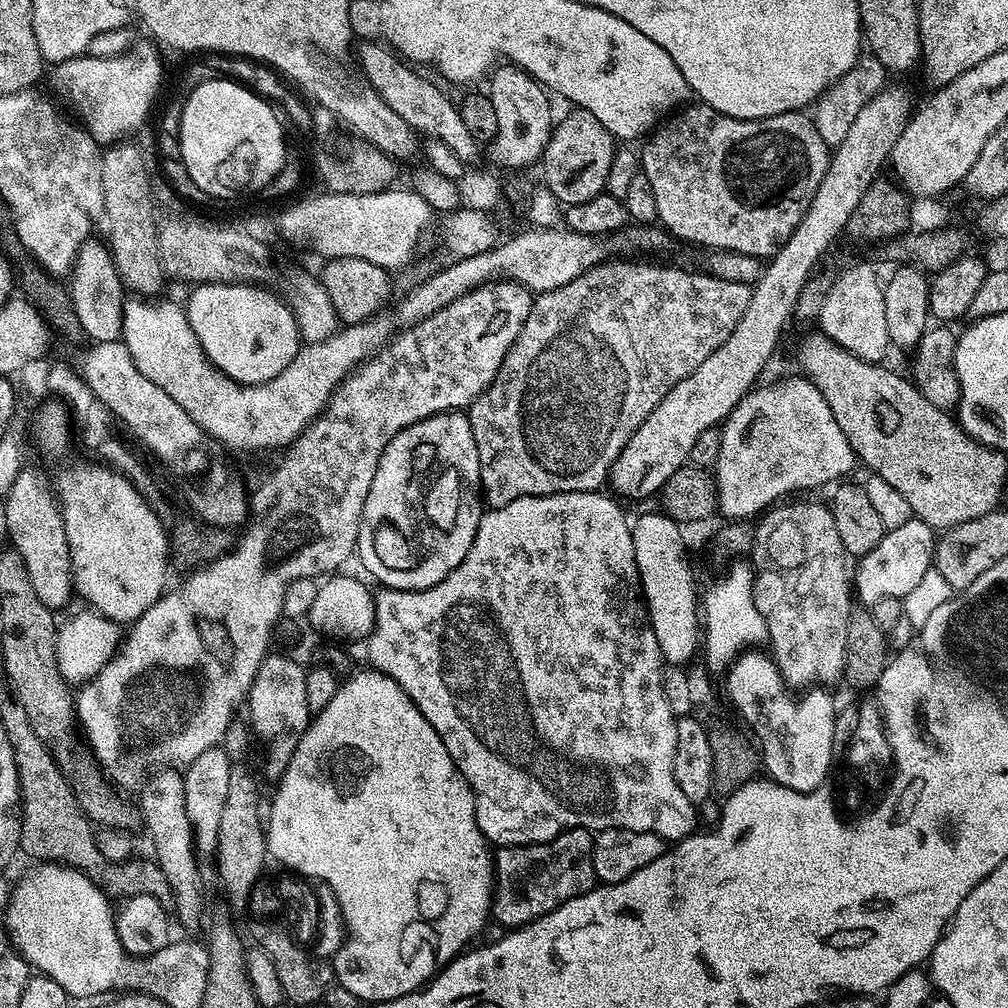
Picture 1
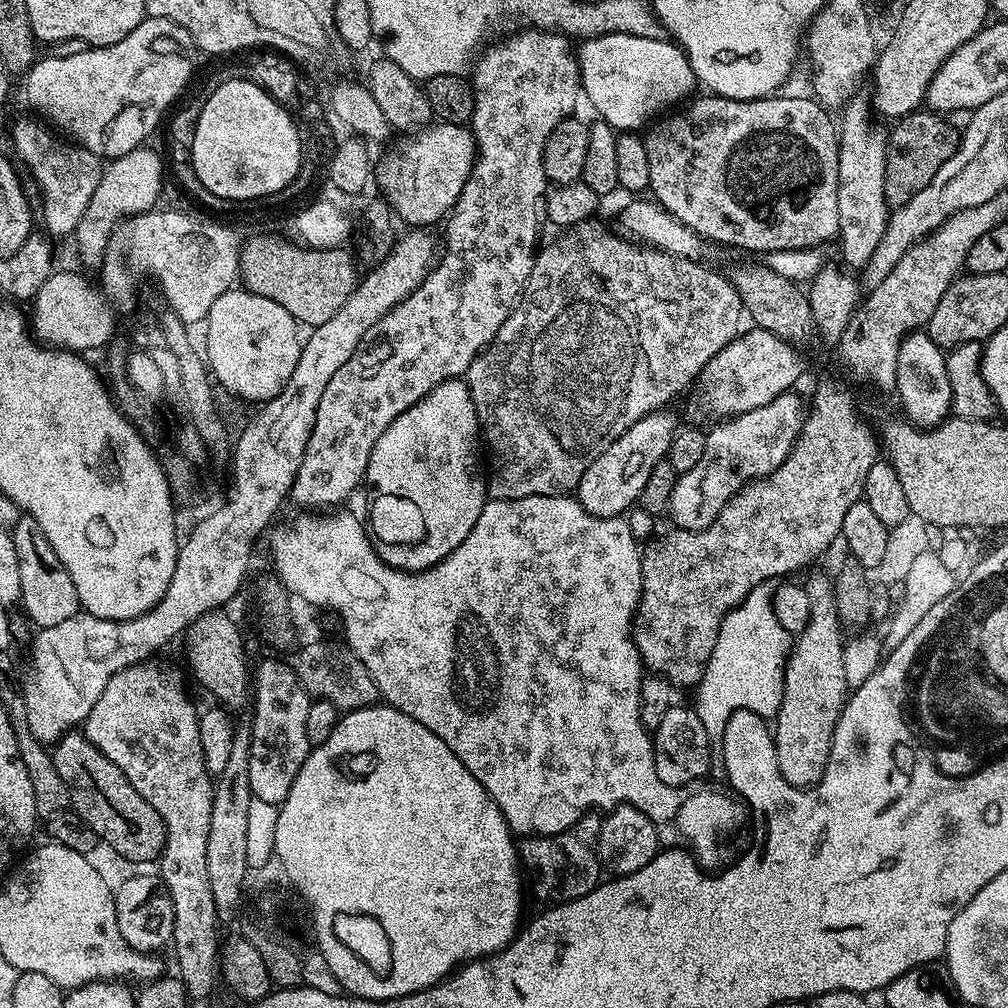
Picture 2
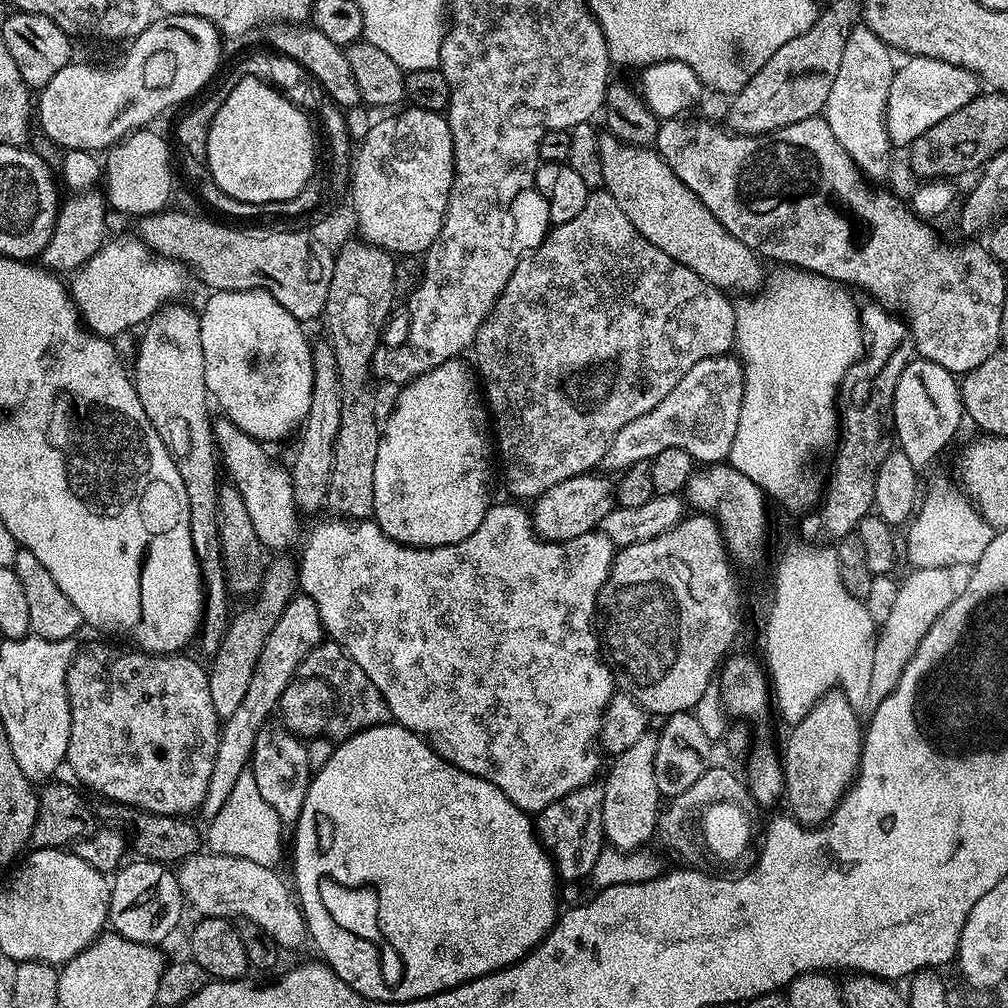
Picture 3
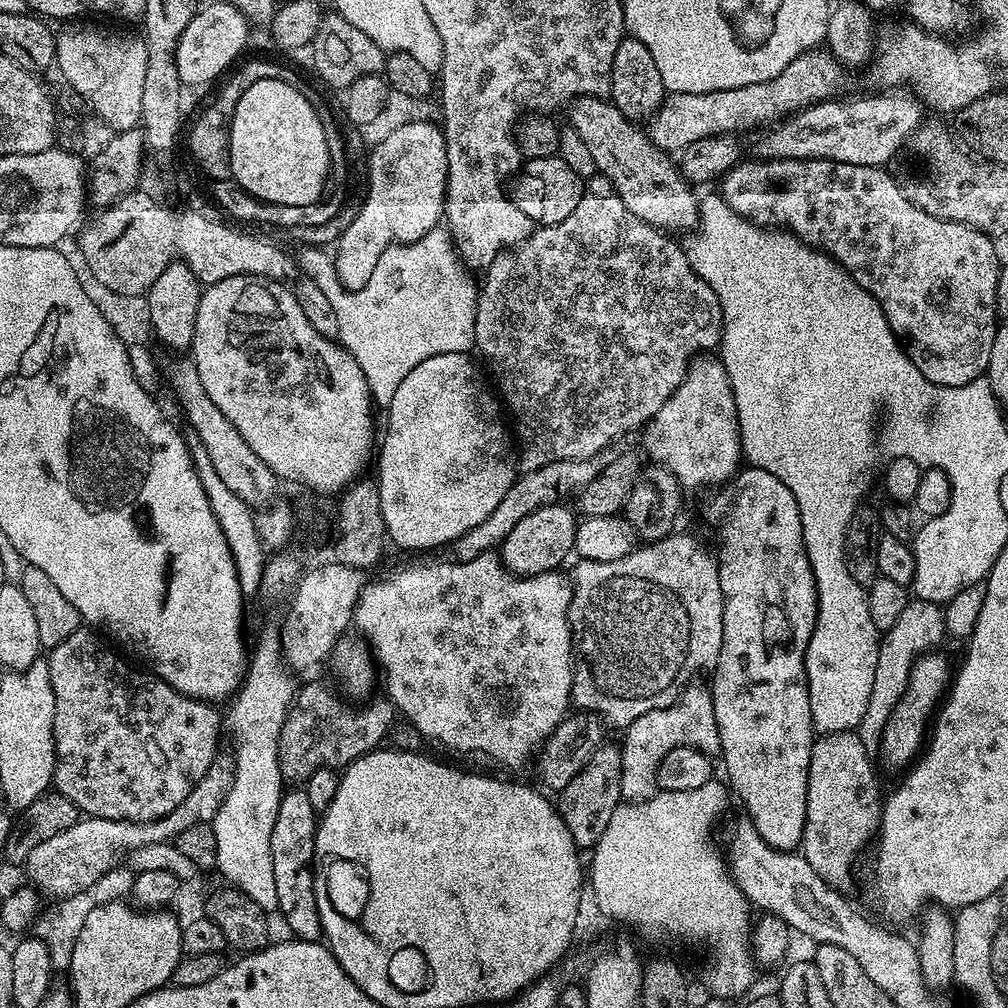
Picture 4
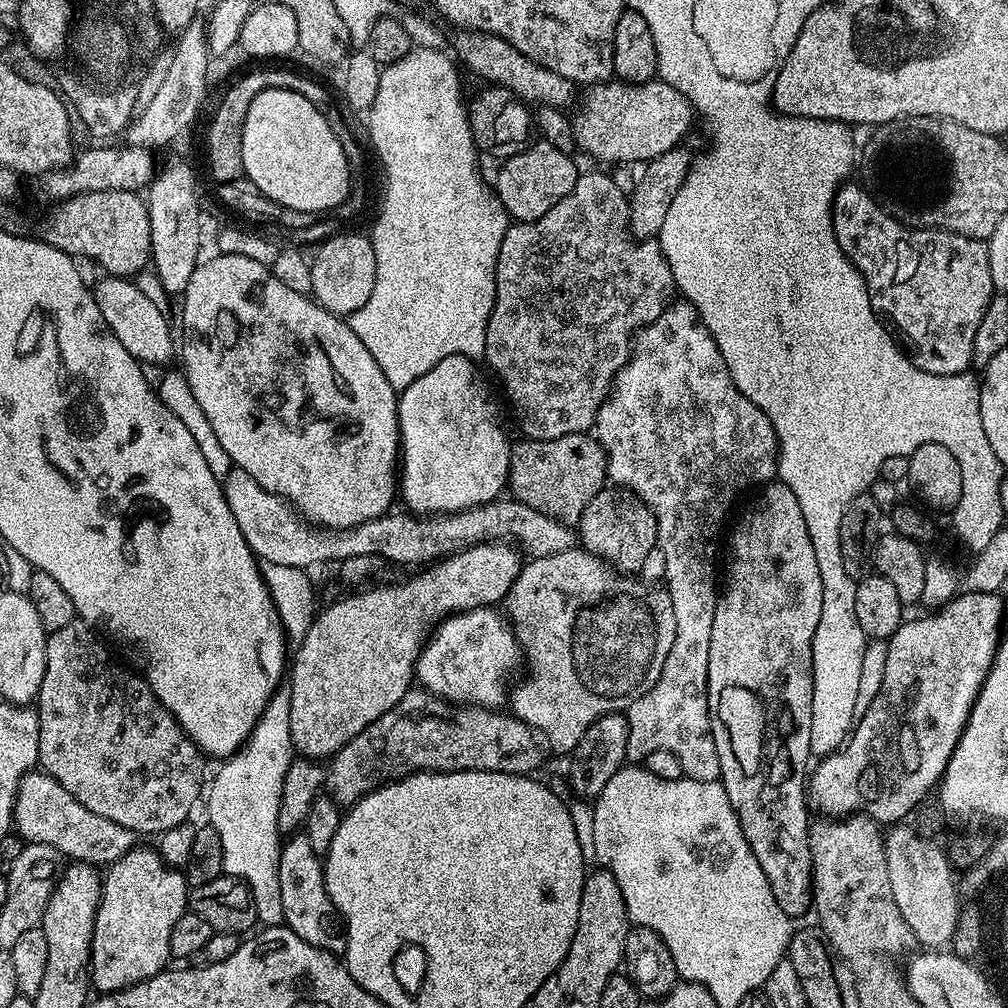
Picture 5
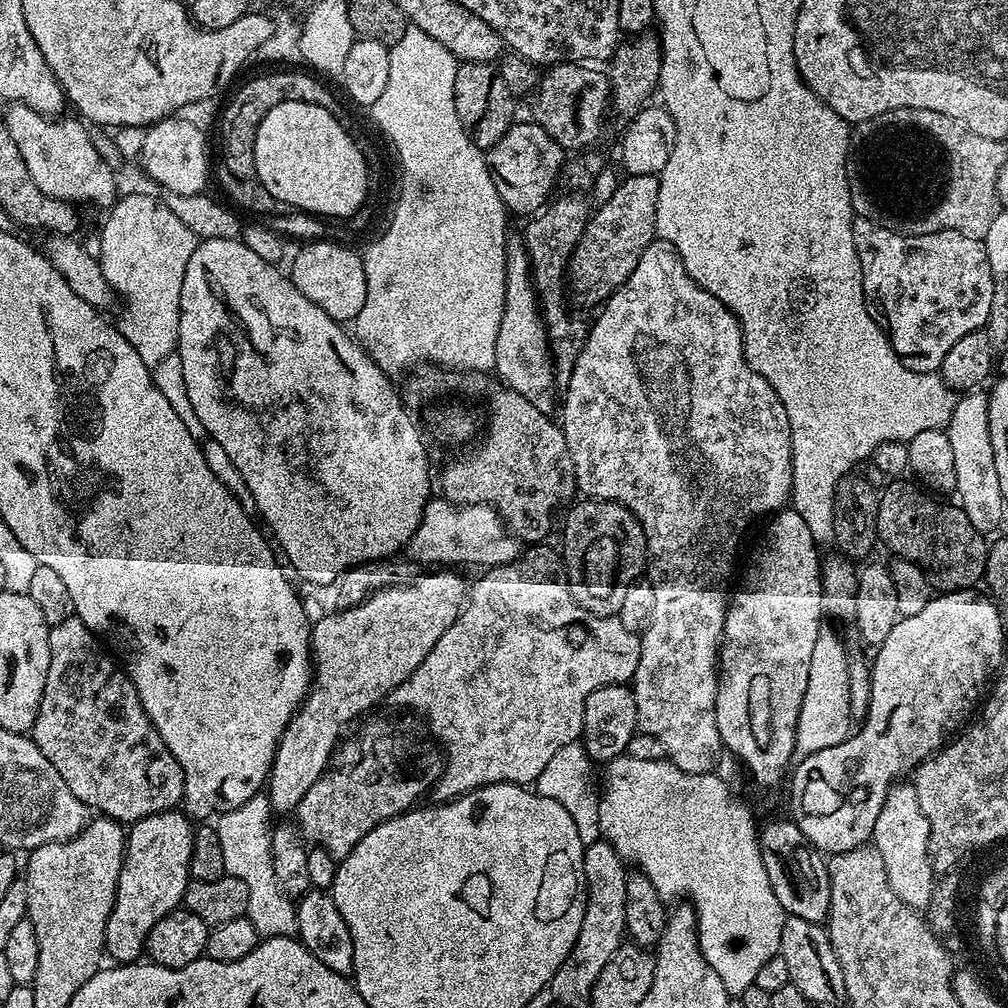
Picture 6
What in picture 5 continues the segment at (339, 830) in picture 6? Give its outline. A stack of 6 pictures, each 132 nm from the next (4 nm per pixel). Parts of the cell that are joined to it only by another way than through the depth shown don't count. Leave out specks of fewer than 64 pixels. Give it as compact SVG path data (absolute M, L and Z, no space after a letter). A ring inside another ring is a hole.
M419 686L409 688L394 710L386 710L378 722L370 722L362 734L358 734L342 751L331 757L326 768L327 795L336 805L351 806L375 788L391 784L403 776L412 776L415 772L512 772L516 776L526 776L535 773L535 768L542 767L544 759L550 756L544 733L538 728L531 728L517 716L500 710L464 706L457 711L460 713L456 720L451 720L444 716L448 711L449 705L434 693Z

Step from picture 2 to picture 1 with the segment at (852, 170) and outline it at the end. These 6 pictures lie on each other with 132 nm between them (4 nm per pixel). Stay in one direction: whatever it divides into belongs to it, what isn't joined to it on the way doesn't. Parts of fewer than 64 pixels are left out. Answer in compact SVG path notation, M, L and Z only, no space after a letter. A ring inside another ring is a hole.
M856 264L832 280L832 289L824 295L824 305L818 317L819 331L863 360L883 361L890 351L886 330L882 276L868 264Z

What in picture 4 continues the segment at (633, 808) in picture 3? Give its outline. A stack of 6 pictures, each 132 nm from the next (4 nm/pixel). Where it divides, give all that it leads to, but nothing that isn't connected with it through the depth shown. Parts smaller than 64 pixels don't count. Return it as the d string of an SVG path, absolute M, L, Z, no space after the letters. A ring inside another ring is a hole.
M697 682L689 683L688 687L681 691L679 698L670 706L665 708L655 708L652 712L642 714L642 718L638 718L634 723L629 724L623 729L624 744L620 748L622 754L622 786L620 787L620 795L625 801L639 802L649 800L651 796L655 796L658 789L656 787L656 771L662 762L662 758L666 758L666 754L670 754L670 750L674 750L678 746L690 746L697 748L702 754L706 754L710 758L720 756L720 735L718 734L718 722L714 718L714 702L712 701L712 689L705 686L704 688Z

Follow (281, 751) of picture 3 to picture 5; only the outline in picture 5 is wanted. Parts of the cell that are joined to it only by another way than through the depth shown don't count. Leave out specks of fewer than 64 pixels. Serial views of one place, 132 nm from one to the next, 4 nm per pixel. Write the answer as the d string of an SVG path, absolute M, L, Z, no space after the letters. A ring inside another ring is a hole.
M292 834L283 841L278 862L278 882L282 886L282 914L286 927L298 934L302 942L310 942L310 946L318 946L333 954L347 953L346 921L326 890L322 856L310 848L305 834Z

